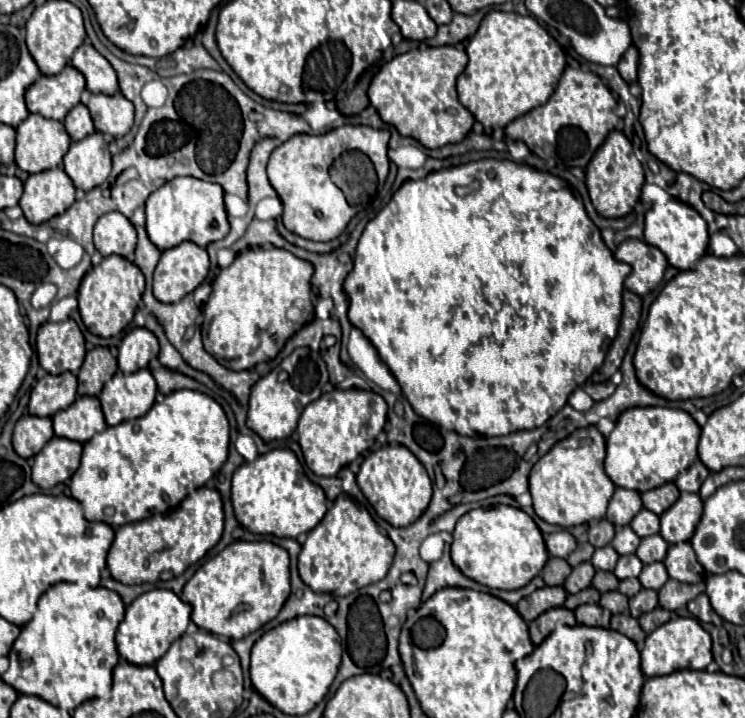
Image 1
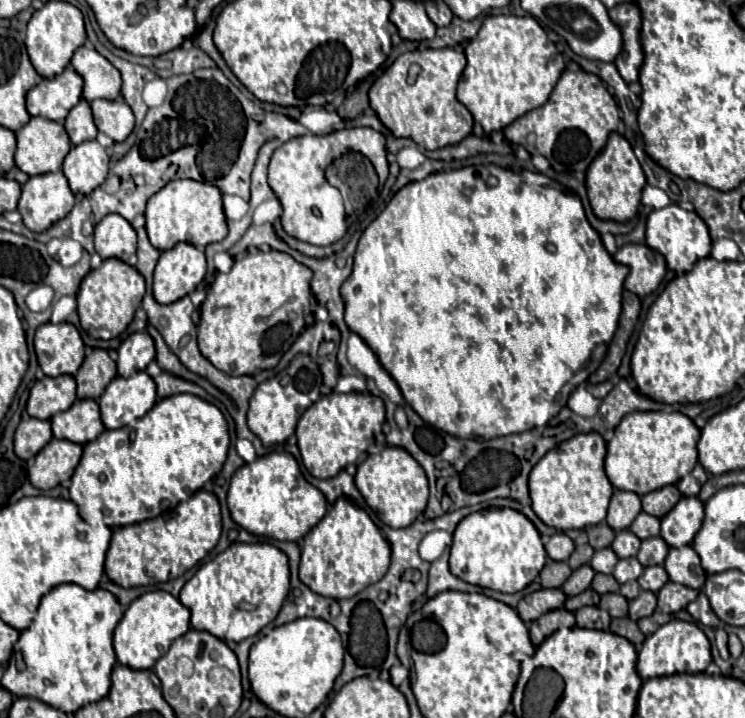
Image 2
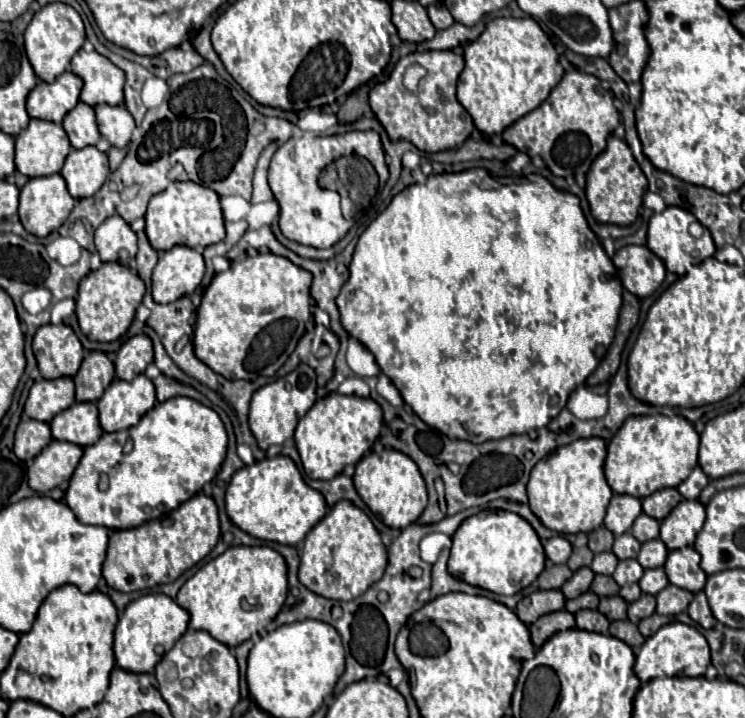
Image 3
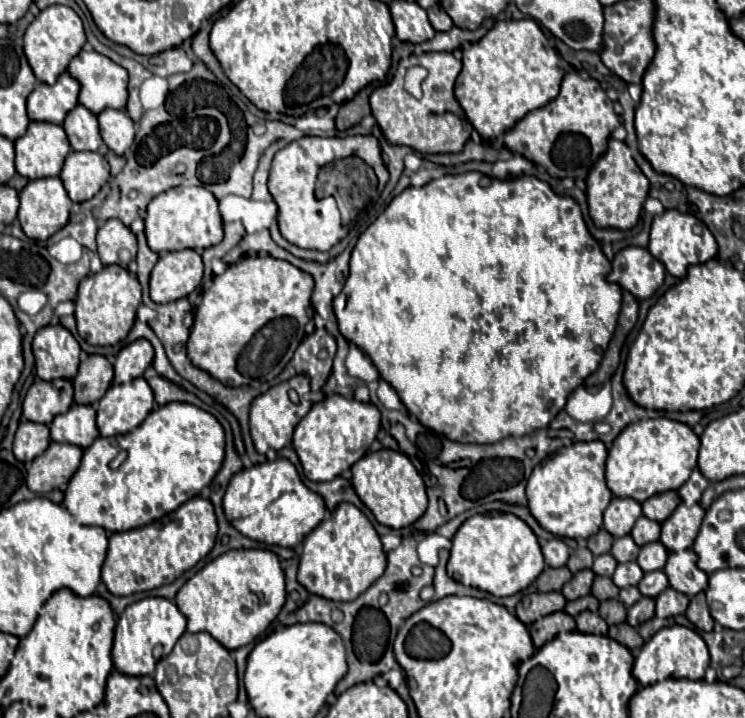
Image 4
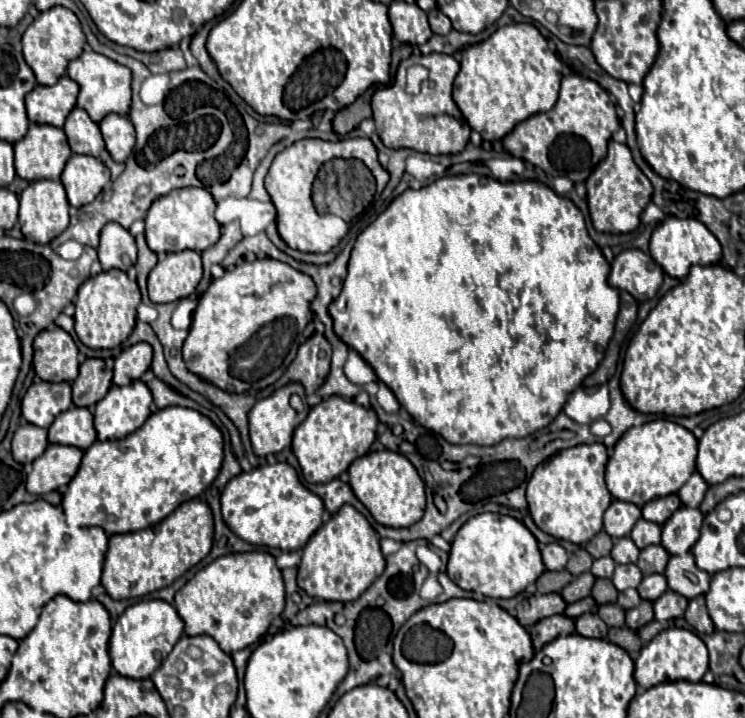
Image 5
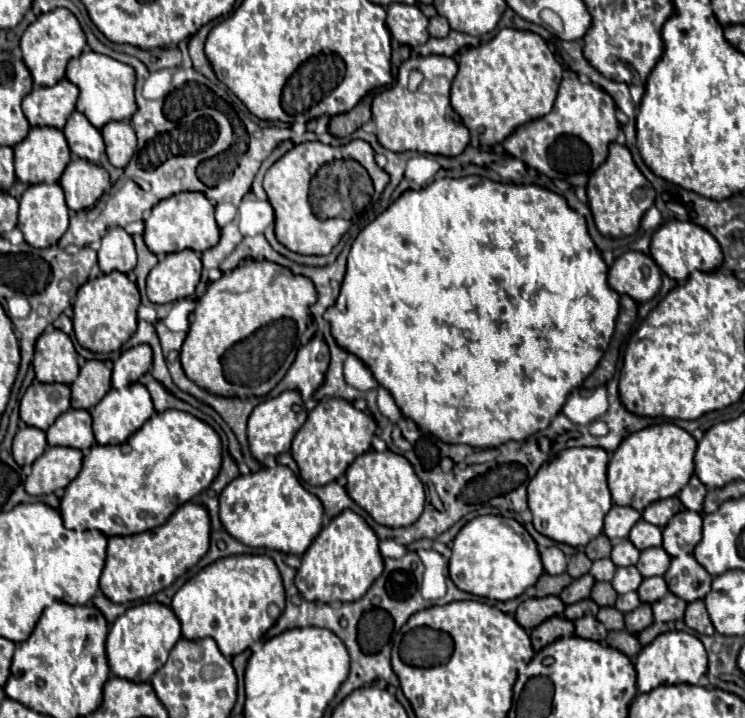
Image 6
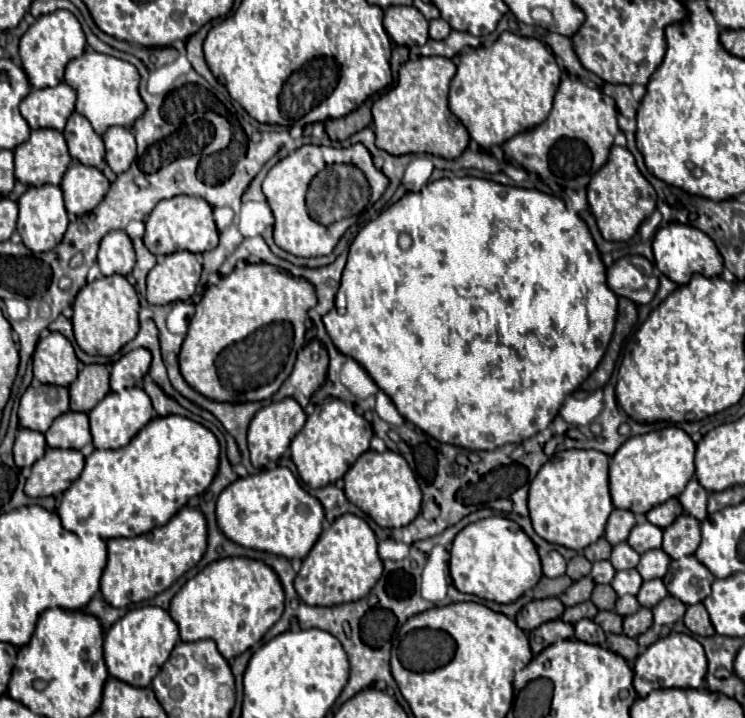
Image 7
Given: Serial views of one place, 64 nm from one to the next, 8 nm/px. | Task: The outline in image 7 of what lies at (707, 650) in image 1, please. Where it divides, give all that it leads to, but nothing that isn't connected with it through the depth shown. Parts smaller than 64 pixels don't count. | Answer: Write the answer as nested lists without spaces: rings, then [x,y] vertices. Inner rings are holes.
[[[670,634],[648,646],[634,664],[634,688],[638,696],[648,696],[658,688],[698,688],[706,676],[706,656],[698,640],[688,634]]]

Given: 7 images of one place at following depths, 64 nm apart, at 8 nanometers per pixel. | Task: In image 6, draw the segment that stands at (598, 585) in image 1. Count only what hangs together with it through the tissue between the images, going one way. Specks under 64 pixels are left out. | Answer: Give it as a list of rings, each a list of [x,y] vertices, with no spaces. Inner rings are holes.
[[[596,582],[592,588],[592,600],[596,600],[598,606],[614,606],[618,594],[612,588],[610,582]]]

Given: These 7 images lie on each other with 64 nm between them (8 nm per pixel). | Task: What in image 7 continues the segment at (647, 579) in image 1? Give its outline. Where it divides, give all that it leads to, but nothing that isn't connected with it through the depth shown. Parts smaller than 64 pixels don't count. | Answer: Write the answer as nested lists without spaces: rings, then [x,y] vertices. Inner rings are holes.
[[[648,580],[642,584],[640,592],[638,592],[638,604],[644,608],[654,608],[660,600],[664,600],[664,596],[668,596],[668,590],[664,586],[662,580]]]

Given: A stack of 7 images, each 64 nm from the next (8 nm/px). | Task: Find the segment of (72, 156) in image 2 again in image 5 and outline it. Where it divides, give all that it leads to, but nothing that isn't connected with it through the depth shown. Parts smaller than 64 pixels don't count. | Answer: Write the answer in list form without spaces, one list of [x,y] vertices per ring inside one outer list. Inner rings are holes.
[[[72,154],[60,176],[70,206],[90,204],[110,180],[110,170],[94,156]]]

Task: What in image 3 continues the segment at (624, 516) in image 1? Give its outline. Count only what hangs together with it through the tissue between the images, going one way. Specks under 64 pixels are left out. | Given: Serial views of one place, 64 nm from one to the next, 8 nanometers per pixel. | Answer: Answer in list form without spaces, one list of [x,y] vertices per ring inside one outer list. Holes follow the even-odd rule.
[[[614,494],[608,504],[604,524],[614,536],[620,536],[632,528],[634,520],[640,514],[642,514],[642,502],[638,498],[628,494]]]

